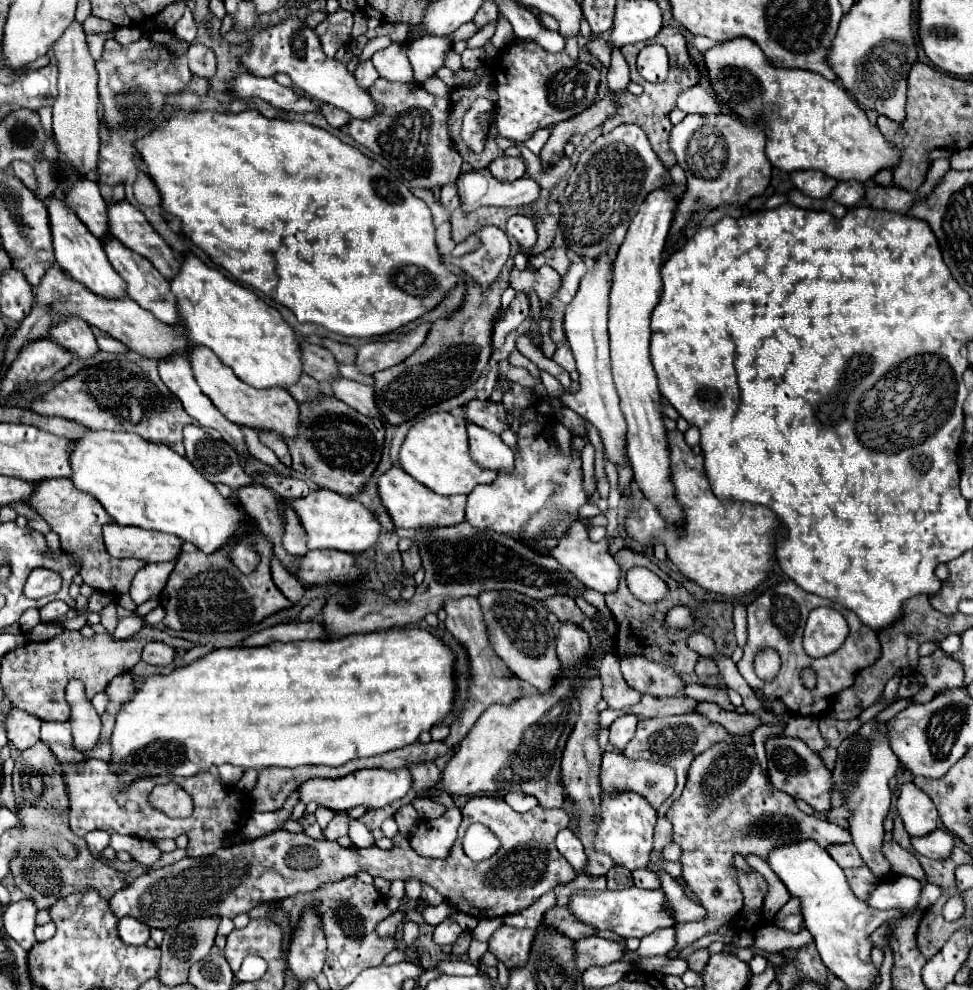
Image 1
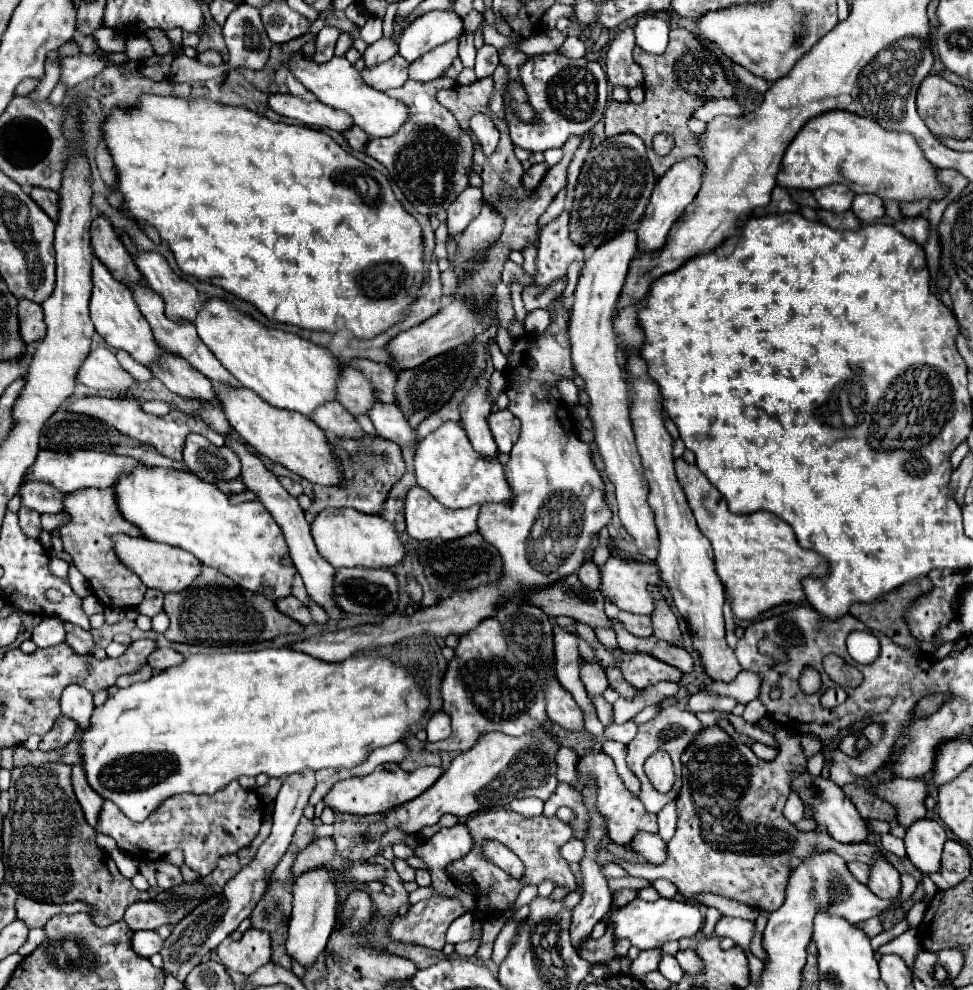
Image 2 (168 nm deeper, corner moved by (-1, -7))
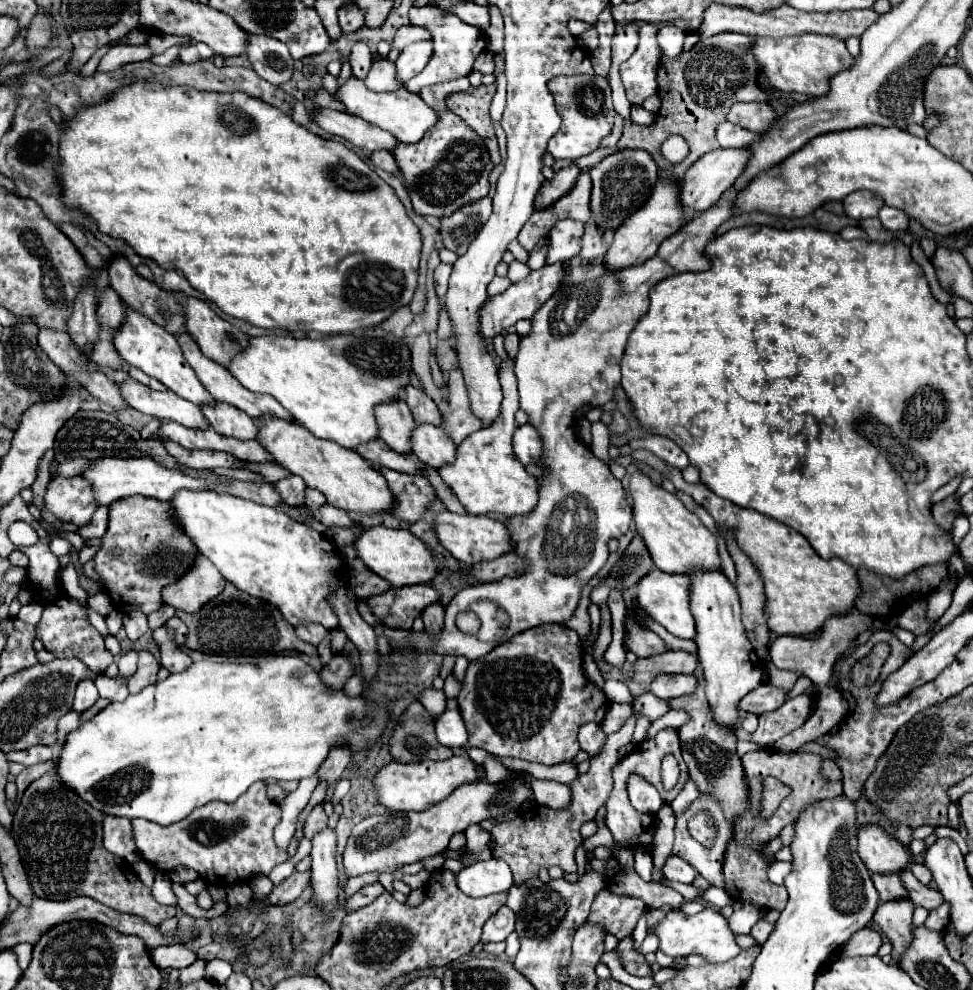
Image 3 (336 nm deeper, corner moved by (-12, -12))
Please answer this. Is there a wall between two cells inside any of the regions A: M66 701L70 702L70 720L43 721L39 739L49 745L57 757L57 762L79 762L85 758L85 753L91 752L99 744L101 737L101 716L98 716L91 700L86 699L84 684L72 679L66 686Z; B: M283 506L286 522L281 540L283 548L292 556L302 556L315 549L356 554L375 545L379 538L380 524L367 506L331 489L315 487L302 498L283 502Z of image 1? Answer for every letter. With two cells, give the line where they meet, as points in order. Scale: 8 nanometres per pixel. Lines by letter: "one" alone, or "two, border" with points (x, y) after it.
A: two, border (69, 720), (73, 747), (84, 754)
B: two, border (288, 502), (288, 507), (295, 515), (304, 533), (306, 546), (309, 549)

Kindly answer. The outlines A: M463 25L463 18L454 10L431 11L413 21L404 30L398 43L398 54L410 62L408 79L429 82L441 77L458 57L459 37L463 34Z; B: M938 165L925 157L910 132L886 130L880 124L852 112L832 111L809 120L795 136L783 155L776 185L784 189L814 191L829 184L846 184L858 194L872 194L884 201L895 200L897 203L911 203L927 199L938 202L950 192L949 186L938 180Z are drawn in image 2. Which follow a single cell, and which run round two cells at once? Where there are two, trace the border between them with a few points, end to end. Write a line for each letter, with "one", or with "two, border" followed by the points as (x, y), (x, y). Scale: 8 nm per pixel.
A: two, border (458, 37), (453, 36), (443, 43), (436, 45), (410, 63)
B: one

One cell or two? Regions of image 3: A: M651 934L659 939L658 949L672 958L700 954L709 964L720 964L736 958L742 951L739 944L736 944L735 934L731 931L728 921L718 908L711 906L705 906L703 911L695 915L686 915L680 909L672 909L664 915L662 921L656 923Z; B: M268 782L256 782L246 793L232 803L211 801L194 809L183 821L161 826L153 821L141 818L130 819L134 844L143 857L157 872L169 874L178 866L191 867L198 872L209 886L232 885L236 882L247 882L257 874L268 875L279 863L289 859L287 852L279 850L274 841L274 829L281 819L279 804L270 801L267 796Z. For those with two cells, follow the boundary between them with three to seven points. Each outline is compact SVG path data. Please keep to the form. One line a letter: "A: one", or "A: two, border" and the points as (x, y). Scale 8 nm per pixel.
A: one
B: one

